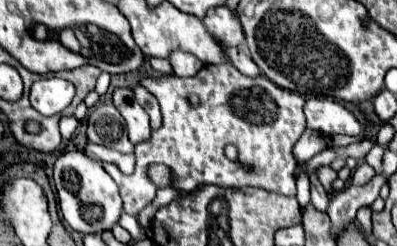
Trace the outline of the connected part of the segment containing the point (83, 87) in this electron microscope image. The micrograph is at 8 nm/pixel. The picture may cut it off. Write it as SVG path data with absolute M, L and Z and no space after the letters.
M84 65L84 67L78 67L76 71L70 71L70 83L74 83L76 95L74 95L72 103L68 105L68 115L74 113L74 111L76 111L76 105L78 105L80 101L84 101L86 93L88 93L90 89L94 89L98 75L100 75L100 69L98 69L98 67L92 67L92 65Z

